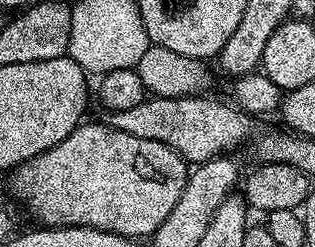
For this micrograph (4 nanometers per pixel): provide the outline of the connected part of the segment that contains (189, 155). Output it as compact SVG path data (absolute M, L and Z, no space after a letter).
M202 94L182 97L153 95L130 110L111 113L110 124L126 134L134 134L134 138L162 142L189 162L203 162L225 155L232 150L228 148L238 147L252 132L253 117L229 104L223 104L220 100L206 100Z

